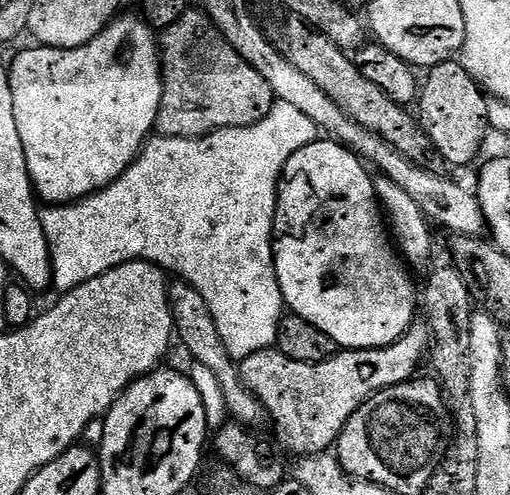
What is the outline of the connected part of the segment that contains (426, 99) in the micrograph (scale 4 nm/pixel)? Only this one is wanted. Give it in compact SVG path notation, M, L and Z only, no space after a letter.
M460 61L439 63L426 76L420 89L417 118L445 164L467 166L478 156L489 135L488 97Z

